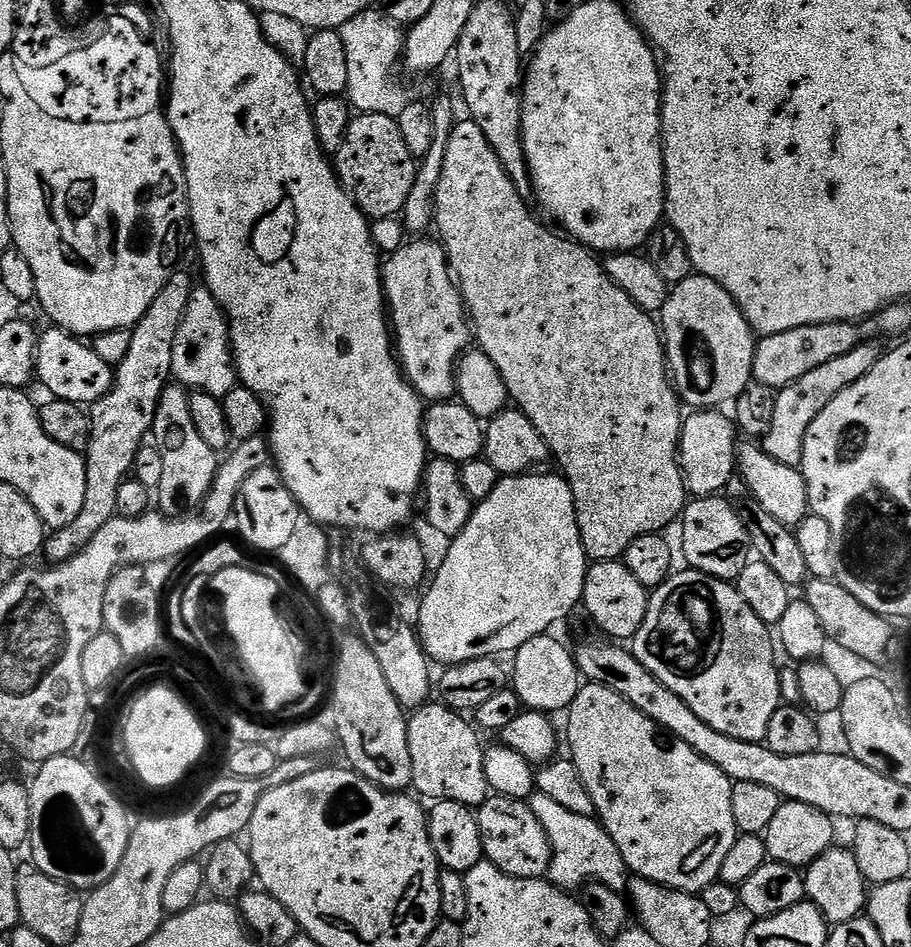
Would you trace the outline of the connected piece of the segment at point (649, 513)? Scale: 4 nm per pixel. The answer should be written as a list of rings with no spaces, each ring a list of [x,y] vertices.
[[[464,118],[464,121],[453,123],[452,136],[448,140],[446,146],[446,158],[442,162],[442,178],[438,182],[438,190],[436,191],[436,210],[434,213],[434,228],[435,231],[440,231],[438,235],[439,243],[443,244],[444,252],[448,256],[448,266],[452,269],[453,277],[459,287],[460,295],[464,298],[464,306],[470,321],[470,327],[474,333],[474,340],[479,351],[486,353],[490,358],[490,362],[494,362],[494,366],[498,366],[498,374],[502,374],[502,382],[506,382],[506,390],[508,391],[511,403],[515,405],[519,411],[524,413],[526,418],[530,418],[530,422],[534,422],[534,430],[538,430],[538,434],[542,434],[542,438],[546,442],[551,459],[557,460],[560,463],[559,471],[562,473],[565,480],[567,480],[570,490],[574,494],[574,506],[576,507],[576,517],[578,518],[578,526],[580,527],[580,537],[582,538],[582,546],[586,550],[589,561],[599,562],[601,560],[620,560],[623,557],[625,550],[630,546],[630,542],[634,542],[639,536],[655,536],[663,533],[663,528],[668,528],[672,523],[679,521],[684,515],[686,505],[690,500],[690,493],[684,486],[684,475],[680,473],[680,431],[684,428],[684,416],[682,409],[682,401],[676,394],[676,389],[670,379],[670,373],[666,363],[664,354],[664,341],[662,333],[658,327],[657,321],[654,319],[653,313],[644,312],[637,304],[630,298],[630,294],[626,294],[626,290],[622,290],[616,285],[611,278],[604,273],[603,263],[589,249],[585,248],[583,244],[576,243],[571,238],[565,238],[563,235],[555,236],[550,229],[544,224],[539,224],[538,221],[532,217],[532,212],[528,209],[528,204],[525,197],[516,189],[514,182],[510,178],[510,174],[506,174],[506,170],[502,166],[502,162],[498,162],[498,154],[494,154],[494,150],[490,146],[490,142],[486,142],[486,134],[482,134],[481,128],[476,125],[470,118]]]

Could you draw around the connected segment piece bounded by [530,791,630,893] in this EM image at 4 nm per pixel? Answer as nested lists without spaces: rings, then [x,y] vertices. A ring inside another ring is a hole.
[[[537,791],[533,793],[530,803],[534,818],[542,822],[542,830],[546,830],[546,838],[552,847],[547,875],[551,883],[565,890],[580,890],[593,882],[605,884],[611,892],[623,893],[627,889],[630,879],[628,867],[624,865],[618,846],[614,846],[614,838],[610,838],[596,816],[574,814],[574,810],[566,810],[566,806]]]

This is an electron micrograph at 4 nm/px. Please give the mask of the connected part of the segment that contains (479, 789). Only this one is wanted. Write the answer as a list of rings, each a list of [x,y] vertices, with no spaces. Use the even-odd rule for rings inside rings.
[[[429,702],[408,716],[412,788],[425,801],[449,800],[475,810],[485,804],[490,795],[484,769],[486,748],[480,745],[481,733],[464,720],[467,719],[461,713],[440,702]]]

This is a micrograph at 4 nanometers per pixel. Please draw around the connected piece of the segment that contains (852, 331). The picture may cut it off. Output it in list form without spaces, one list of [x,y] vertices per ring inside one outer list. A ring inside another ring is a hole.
[[[830,322],[818,326],[798,326],[798,330],[782,330],[782,334],[765,336],[757,343],[752,367],[753,381],[764,388],[779,390],[790,386],[802,374],[810,374],[810,370],[823,366],[833,358],[842,358],[842,354],[850,354],[862,343],[861,325],[856,322]]]

